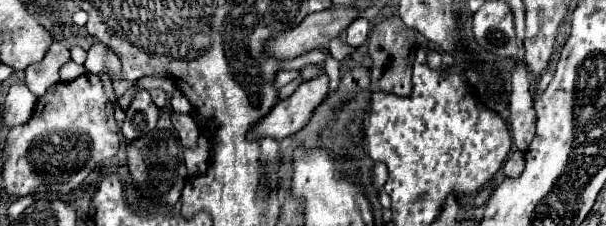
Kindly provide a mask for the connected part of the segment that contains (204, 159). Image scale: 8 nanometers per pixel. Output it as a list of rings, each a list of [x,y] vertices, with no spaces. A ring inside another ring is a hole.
[[[201,133],[199,147],[197,149],[185,149],[185,163],[187,163],[189,175],[205,173],[209,167],[209,157],[211,157],[211,145],[209,145],[209,139]]]

